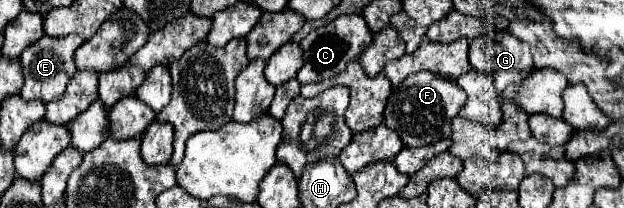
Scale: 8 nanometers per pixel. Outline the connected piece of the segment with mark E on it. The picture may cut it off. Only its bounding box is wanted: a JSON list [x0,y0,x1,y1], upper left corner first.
[20,35,84,103]

